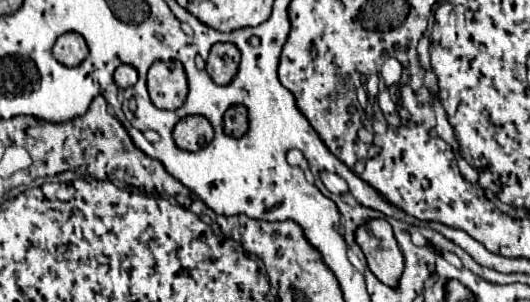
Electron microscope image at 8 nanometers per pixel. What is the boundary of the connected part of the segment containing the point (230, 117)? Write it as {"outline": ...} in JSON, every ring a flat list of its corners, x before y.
{"outline":[[231,106,223,116,223,130,227,136,241,138,249,128,247,108,245,106]]}

